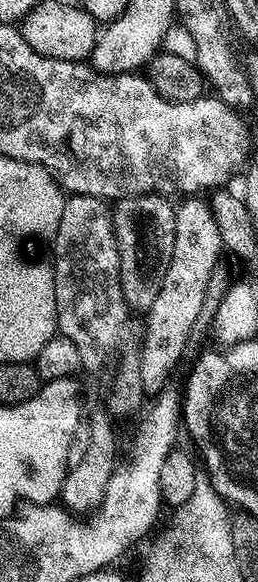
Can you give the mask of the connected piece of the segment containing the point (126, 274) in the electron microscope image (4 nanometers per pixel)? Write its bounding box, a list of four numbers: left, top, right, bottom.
[111,193,176,311]

